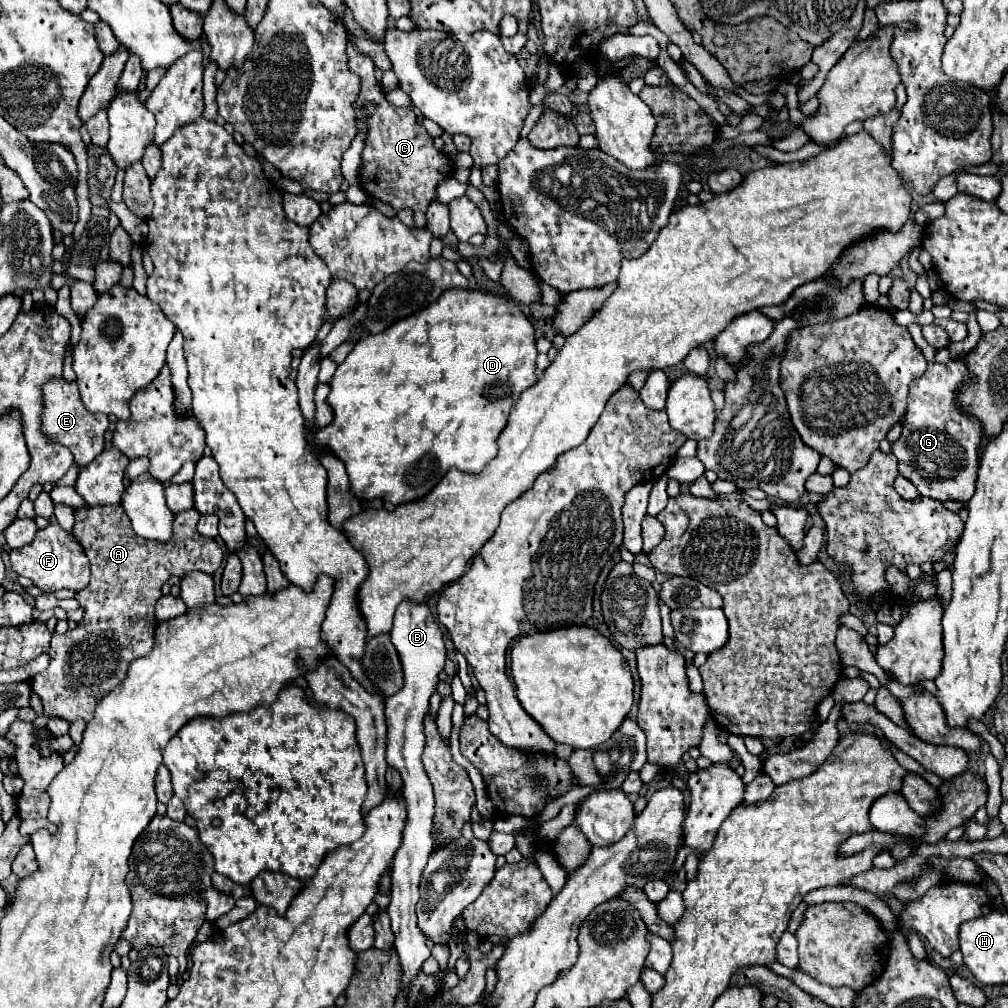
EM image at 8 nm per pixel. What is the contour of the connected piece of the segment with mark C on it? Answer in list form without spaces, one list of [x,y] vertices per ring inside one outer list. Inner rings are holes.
[[[351,42],[347,54],[349,54],[349,68],[363,80],[361,94],[357,98],[357,118],[359,118],[357,126],[359,130],[367,128],[367,140],[365,140],[363,162],[361,162],[361,186],[373,198],[391,204],[395,210],[411,208],[415,226],[425,226],[425,210],[433,200],[437,184],[451,176],[453,170],[451,162],[443,152],[435,150],[433,138],[427,134],[423,126],[417,124],[413,110],[397,108],[385,100],[381,86],[375,84],[373,60],[357,52]],[[365,102],[377,104],[375,114],[369,118],[363,114]]]

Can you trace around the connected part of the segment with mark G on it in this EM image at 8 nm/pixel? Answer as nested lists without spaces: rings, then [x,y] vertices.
[[[949,360],[947,364],[929,364],[927,372],[909,386],[903,432],[899,440],[891,444],[891,452],[899,460],[899,474],[913,482],[921,496],[939,502],[953,500],[967,504],[975,492],[983,428],[981,422],[963,412],[957,402],[959,386],[973,382],[973,378],[973,372],[963,360]]]

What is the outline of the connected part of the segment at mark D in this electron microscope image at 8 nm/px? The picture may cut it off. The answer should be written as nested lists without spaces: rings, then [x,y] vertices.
[[[449,288],[441,294],[441,298],[437,302],[433,302],[433,306],[427,306],[425,310],[389,326],[389,330],[385,330],[373,338],[361,338],[361,342],[357,342],[353,346],[353,350],[349,352],[345,362],[337,366],[337,370],[329,382],[331,392],[327,396],[327,404],[333,410],[333,422],[327,424],[325,428],[317,430],[313,436],[309,436],[307,444],[317,458],[327,450],[345,464],[349,482],[351,482],[351,494],[355,498],[359,498],[359,500],[379,498],[379,500],[391,502],[395,506],[417,502],[417,500],[425,498],[433,490],[433,486],[439,484],[439,480],[443,478],[443,474],[449,472],[449,468],[459,468],[461,472],[467,472],[467,474],[479,474],[495,458],[495,454],[497,454],[495,440],[507,424],[507,416],[509,416],[513,402],[521,396],[523,390],[533,386],[537,380],[535,356],[537,356],[537,348],[535,348],[533,326],[513,300],[499,298],[495,294],[485,294],[475,288],[469,288],[469,290]]]

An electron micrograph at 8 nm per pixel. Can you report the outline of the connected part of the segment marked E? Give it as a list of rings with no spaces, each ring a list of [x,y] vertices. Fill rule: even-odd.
[[[53,380],[53,382],[47,382],[45,384],[45,390],[43,390],[43,398],[45,398],[45,414],[43,414],[43,428],[45,428],[45,434],[67,446],[73,456],[75,456],[75,464],[79,468],[87,466],[93,462],[93,458],[97,454],[103,452],[105,448],[105,430],[109,426],[109,420],[105,414],[93,414],[89,410],[85,410],[81,398],[79,398],[79,390],[77,390],[77,384],[69,384],[65,380]]]

